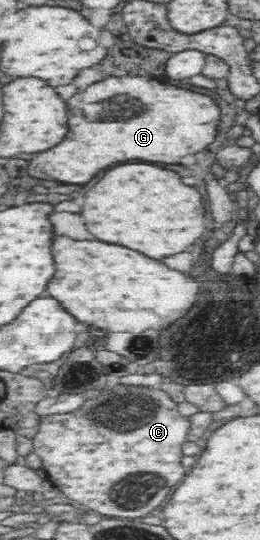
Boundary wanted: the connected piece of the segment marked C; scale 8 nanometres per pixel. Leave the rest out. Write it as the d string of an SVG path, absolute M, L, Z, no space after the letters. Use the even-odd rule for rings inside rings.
M119 385L114 390L91 390L85 395L83 404L77 410L41 419L39 432L33 438L33 452L43 461L42 468L47 473L47 479L60 494L65 495L68 502L105 516L142 519L168 497L180 480L184 480L187 470L183 468L181 459L184 456L183 444L187 442L191 426L190 418L179 414L178 403L171 400L171 396L159 386ZM99 424L119 432L107 434Z

